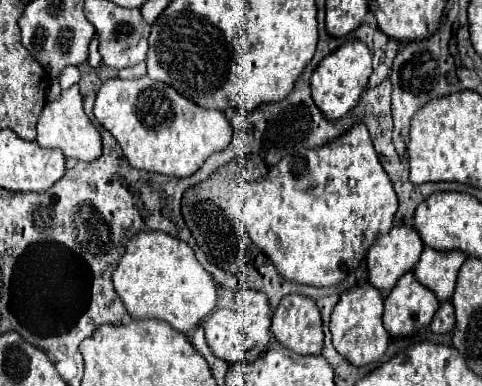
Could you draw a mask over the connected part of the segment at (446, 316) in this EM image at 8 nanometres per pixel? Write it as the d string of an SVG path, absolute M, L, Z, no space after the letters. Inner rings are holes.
M442 302L438 312L434 314L430 328L434 334L448 334L452 326L454 326L454 306L450 302Z

